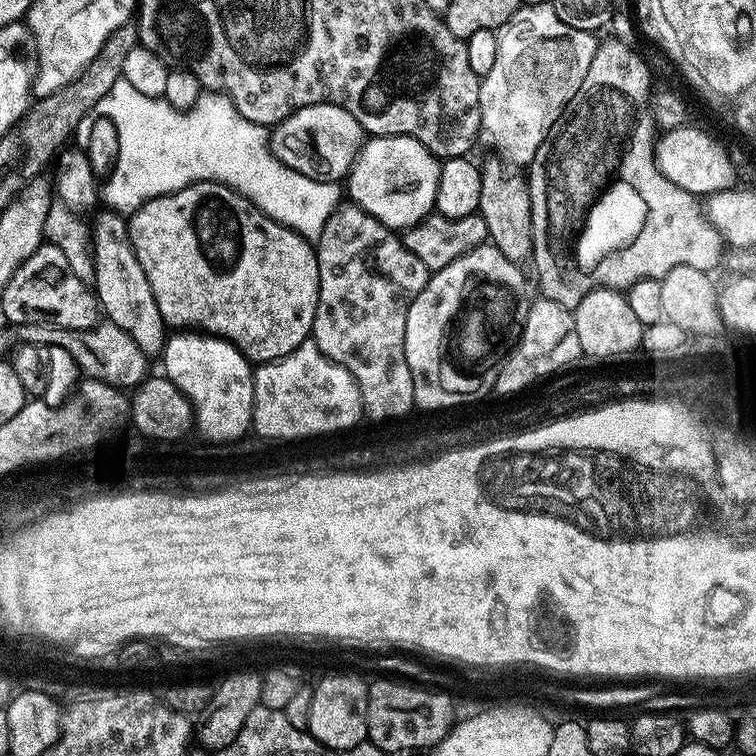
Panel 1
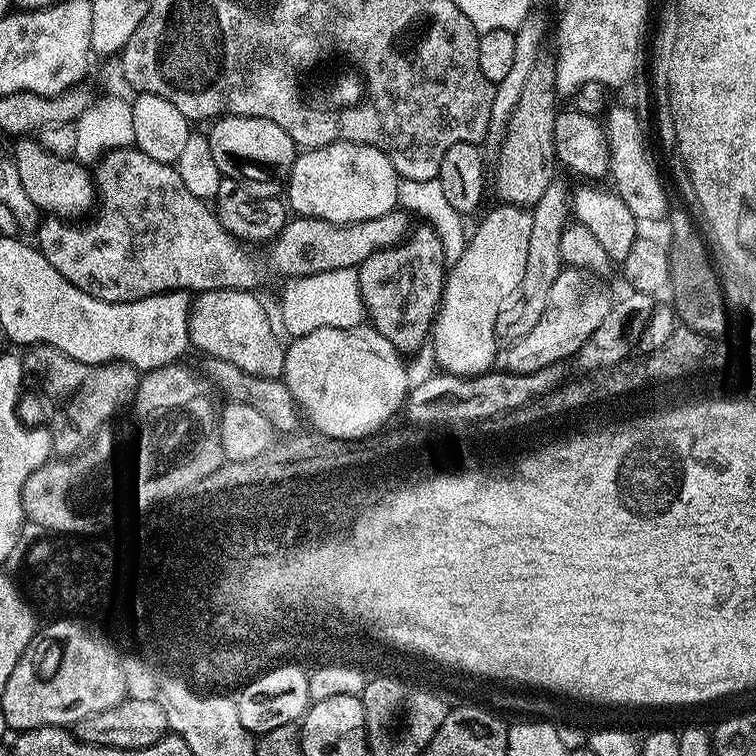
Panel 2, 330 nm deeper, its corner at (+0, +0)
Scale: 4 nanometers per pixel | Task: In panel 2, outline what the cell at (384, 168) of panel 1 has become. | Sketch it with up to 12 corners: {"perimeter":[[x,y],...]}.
{"perimeter":[[369,144],[301,151],[286,204],[336,224],[397,207],[401,177]]}

